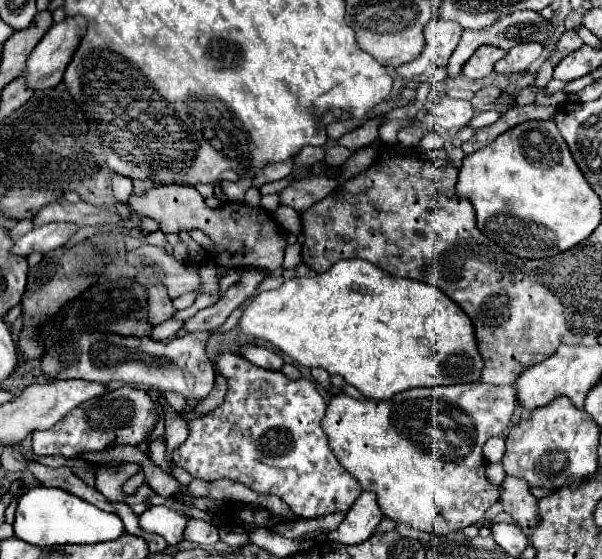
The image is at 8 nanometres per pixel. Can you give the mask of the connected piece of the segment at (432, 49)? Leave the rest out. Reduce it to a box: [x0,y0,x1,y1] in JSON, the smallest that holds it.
[396,17,462,79]

